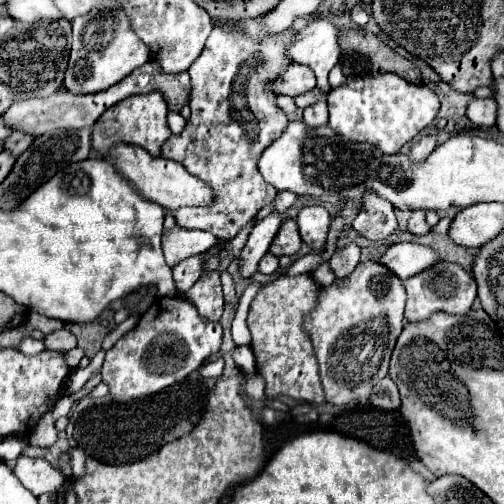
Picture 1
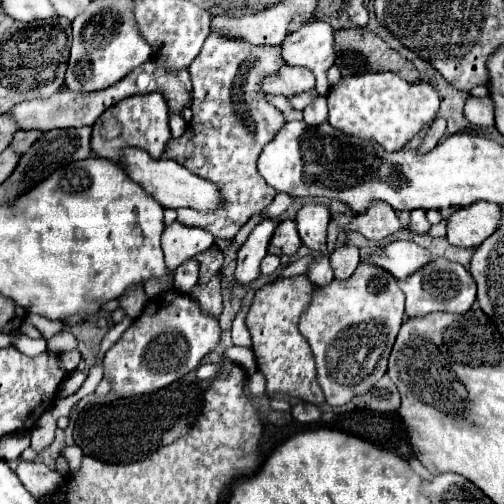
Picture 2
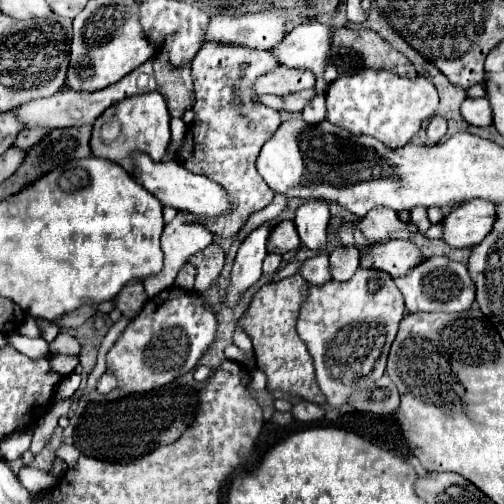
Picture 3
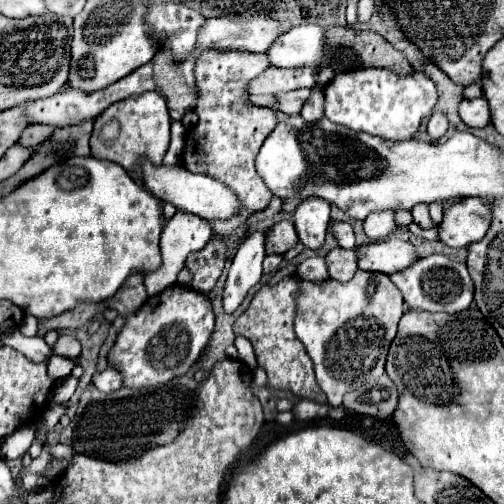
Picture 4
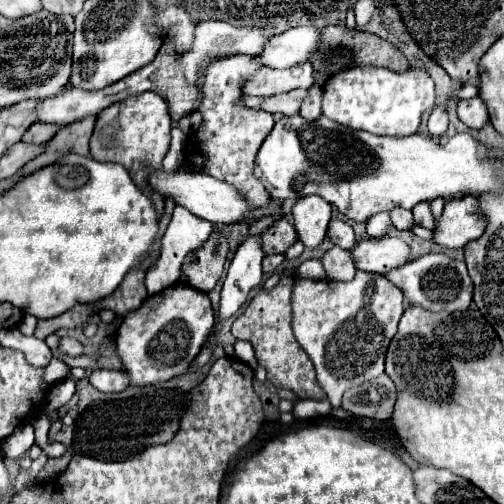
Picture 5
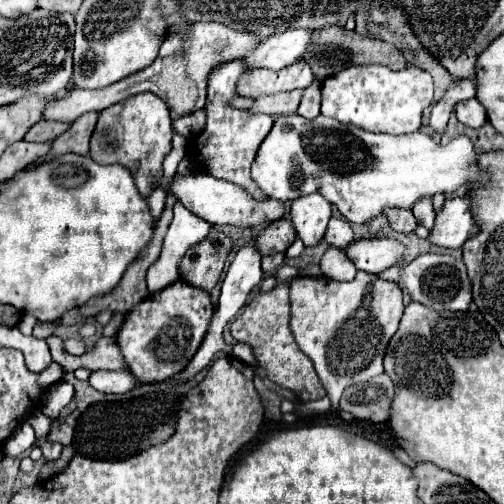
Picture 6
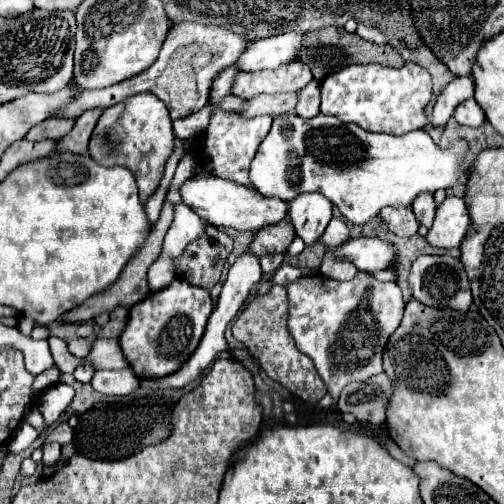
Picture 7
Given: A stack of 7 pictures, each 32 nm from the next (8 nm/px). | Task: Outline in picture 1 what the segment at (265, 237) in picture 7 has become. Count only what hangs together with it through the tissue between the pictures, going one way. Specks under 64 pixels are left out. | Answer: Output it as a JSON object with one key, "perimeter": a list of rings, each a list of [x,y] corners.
{"perimeter":[[[286,220],[280,226],[280,230],[278,230],[278,234],[270,246],[270,254],[294,256],[300,250],[300,246],[302,246],[302,238],[300,238],[300,230],[298,230],[296,220]]]}

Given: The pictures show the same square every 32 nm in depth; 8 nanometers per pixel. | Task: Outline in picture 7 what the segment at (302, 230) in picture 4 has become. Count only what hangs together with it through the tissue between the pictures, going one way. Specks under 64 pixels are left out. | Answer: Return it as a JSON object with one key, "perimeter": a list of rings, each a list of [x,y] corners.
{"perimeter":[[[300,194],[290,202],[288,216],[296,234],[306,246],[312,246],[320,240],[332,218],[332,202],[328,202],[322,194]]]}

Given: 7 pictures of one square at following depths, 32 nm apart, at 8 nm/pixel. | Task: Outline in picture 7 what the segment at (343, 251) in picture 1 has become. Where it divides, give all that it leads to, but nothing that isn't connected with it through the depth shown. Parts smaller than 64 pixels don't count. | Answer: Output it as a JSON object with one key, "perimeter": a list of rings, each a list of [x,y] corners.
{"perimeter":[[[328,250],[324,254],[324,258],[322,258],[320,272],[326,278],[334,278],[334,280],[338,281],[350,281],[356,276],[358,270],[352,262],[344,260],[344,258],[338,258],[334,250]]]}

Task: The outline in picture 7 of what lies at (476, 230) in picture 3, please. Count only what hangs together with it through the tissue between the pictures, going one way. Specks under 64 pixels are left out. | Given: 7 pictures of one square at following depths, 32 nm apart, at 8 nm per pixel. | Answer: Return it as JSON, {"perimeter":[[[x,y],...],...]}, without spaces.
{"perimeter":[[[448,196],[436,210],[426,240],[436,248],[458,248],[470,230],[470,214],[464,198]]]}

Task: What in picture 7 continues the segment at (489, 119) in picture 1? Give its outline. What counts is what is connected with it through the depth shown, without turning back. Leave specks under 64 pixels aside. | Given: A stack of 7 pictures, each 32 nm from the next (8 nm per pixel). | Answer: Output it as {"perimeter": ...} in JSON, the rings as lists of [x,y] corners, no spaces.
{"perimeter":[[[470,98],[470,100],[466,100],[466,102],[462,102],[462,104],[456,106],[454,118],[456,118],[460,124],[464,124],[464,126],[478,128],[478,126],[484,124],[486,114],[484,114],[484,110],[480,108],[480,104],[478,104],[474,98]]]}

